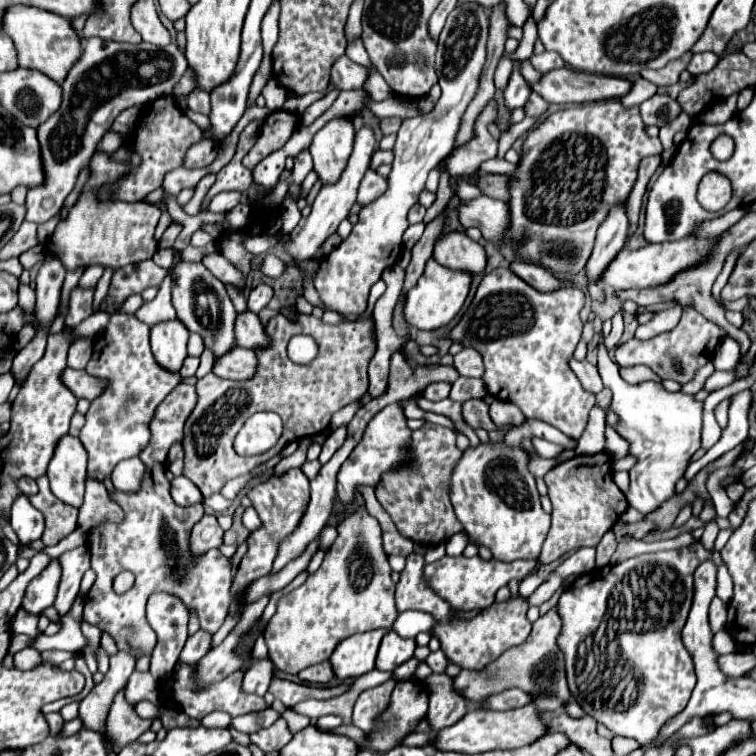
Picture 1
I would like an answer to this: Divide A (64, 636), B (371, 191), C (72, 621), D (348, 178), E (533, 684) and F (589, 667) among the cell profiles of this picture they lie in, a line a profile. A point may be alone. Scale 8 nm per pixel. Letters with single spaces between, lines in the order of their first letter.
A C
B
D
E
F

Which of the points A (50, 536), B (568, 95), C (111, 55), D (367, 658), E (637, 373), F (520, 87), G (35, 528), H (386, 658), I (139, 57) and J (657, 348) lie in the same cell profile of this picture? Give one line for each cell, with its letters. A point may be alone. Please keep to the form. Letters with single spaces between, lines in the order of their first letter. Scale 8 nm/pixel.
A
B
C I
D
E
F
G
H
J

